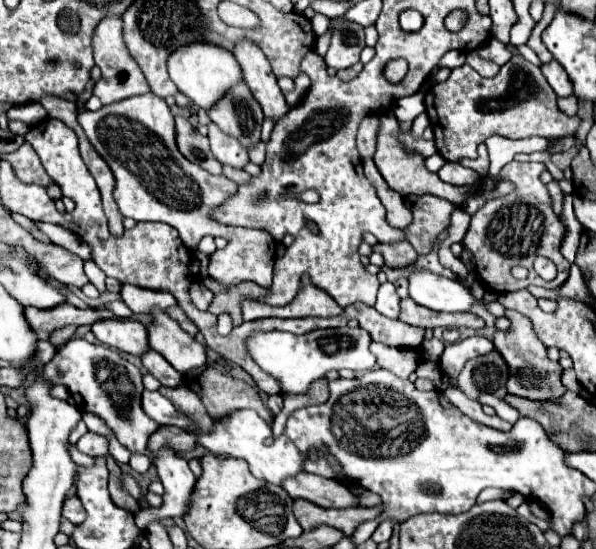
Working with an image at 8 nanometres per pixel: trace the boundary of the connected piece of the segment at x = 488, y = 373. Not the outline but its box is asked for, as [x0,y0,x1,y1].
[459,350,507,400]

